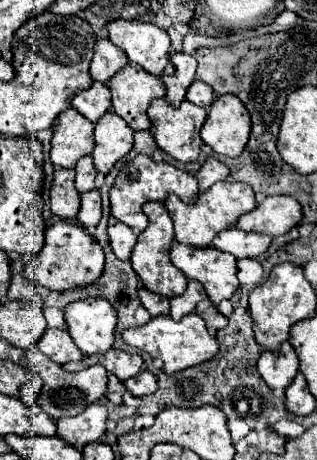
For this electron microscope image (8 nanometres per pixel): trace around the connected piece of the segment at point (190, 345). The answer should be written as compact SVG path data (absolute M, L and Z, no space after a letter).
M206 298L196 306L196 314L188 314L180 322L172 320L168 314L162 314L160 318L152 318L150 322L146 322L142 326L134 326L134 328L124 330L122 338L126 344L136 346L140 350L146 350L154 360L162 362L162 368L166 374L174 374L178 370L184 370L184 368L190 368L190 366L196 366L196 364L202 364L202 362L214 358L218 352L218 342L208 332L208 328L220 330L226 324L228 324L228 318L224 314L220 314L218 308Z

